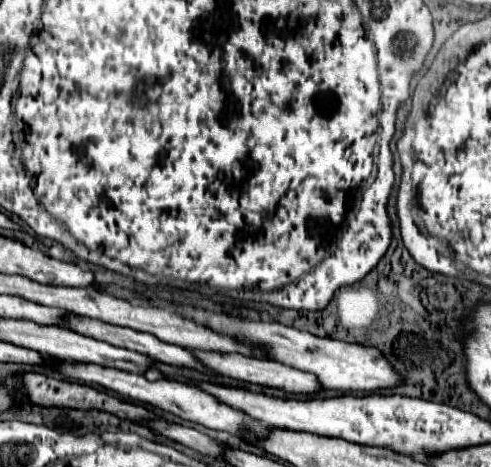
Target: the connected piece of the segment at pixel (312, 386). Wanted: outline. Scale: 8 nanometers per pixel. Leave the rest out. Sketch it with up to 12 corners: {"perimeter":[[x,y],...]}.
{"perimeter":[[192,351],[206,367],[294,395],[324,389],[316,375],[238,353]]}

